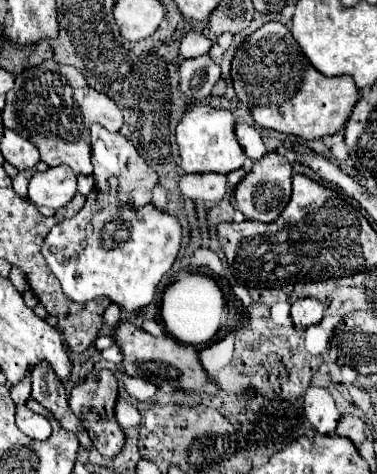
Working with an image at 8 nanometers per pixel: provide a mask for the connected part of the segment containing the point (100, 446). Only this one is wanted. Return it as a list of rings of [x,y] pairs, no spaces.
[[[110,370],[90,372],[80,384],[76,384],[72,388],[70,398],[68,398],[68,404],[70,404],[72,412],[80,418],[80,422],[86,428],[94,448],[102,456],[108,456],[108,458],[116,456],[124,446],[124,432],[122,432],[120,424],[116,422],[116,414],[114,414],[116,398],[118,398],[118,380]]]

